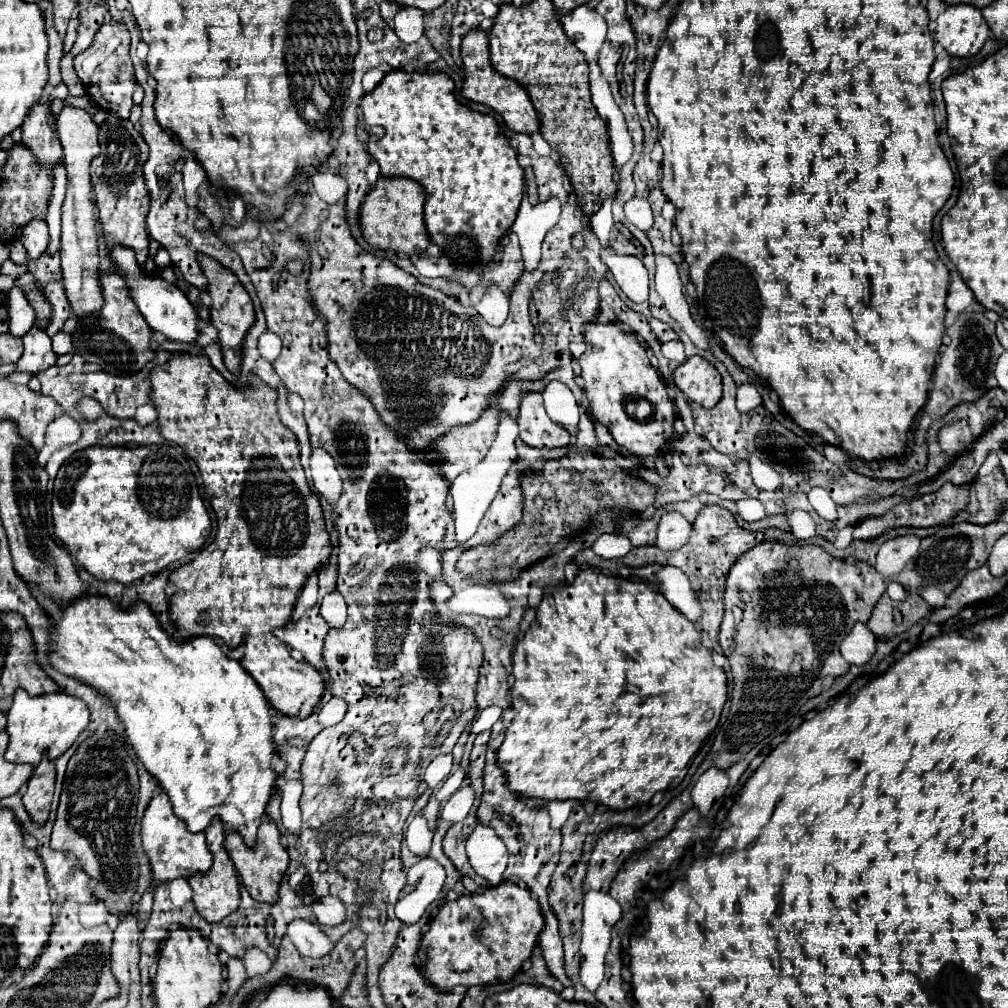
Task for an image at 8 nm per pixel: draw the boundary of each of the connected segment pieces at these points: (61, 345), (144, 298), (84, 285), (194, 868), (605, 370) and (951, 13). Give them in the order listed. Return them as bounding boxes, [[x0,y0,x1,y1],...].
[[52,331,72,355],[112,247,198,343],[56,105,102,317],[142,791,212,883],[578,323,674,461],[936,5,990,57]]

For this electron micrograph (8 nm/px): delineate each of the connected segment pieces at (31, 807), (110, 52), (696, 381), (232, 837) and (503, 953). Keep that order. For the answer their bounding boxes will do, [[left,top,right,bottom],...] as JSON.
[[22,757,56,825],[74,21,136,119],[674,357,722,407],[226,821,288,903],[420,881,544,993]]

